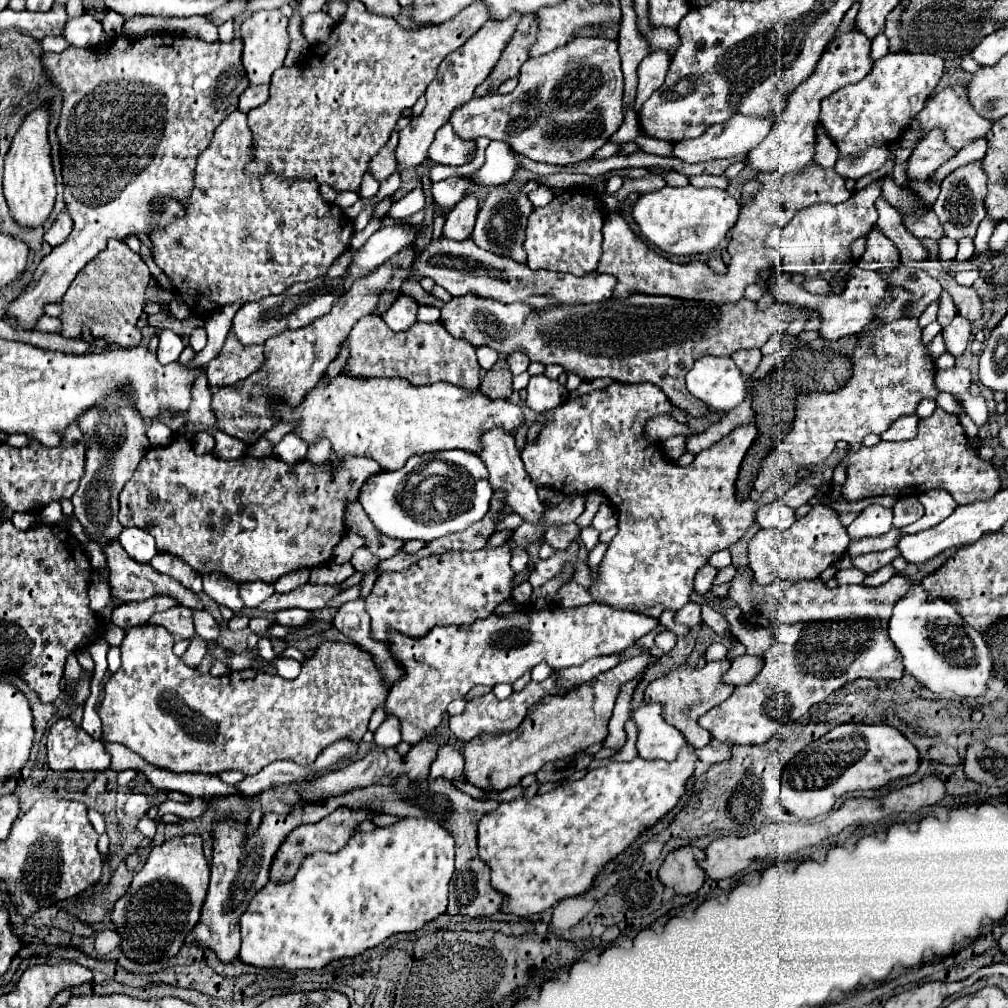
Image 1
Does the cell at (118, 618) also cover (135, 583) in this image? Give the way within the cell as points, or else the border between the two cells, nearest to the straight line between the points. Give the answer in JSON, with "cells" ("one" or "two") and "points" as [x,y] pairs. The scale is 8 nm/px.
{"cells":"two","points":[[110,623],[112,612],[122,604],[147,600],[148,598],[153,598],[154,596],[158,595],[169,596],[171,599],[177,600],[177,605]]}

